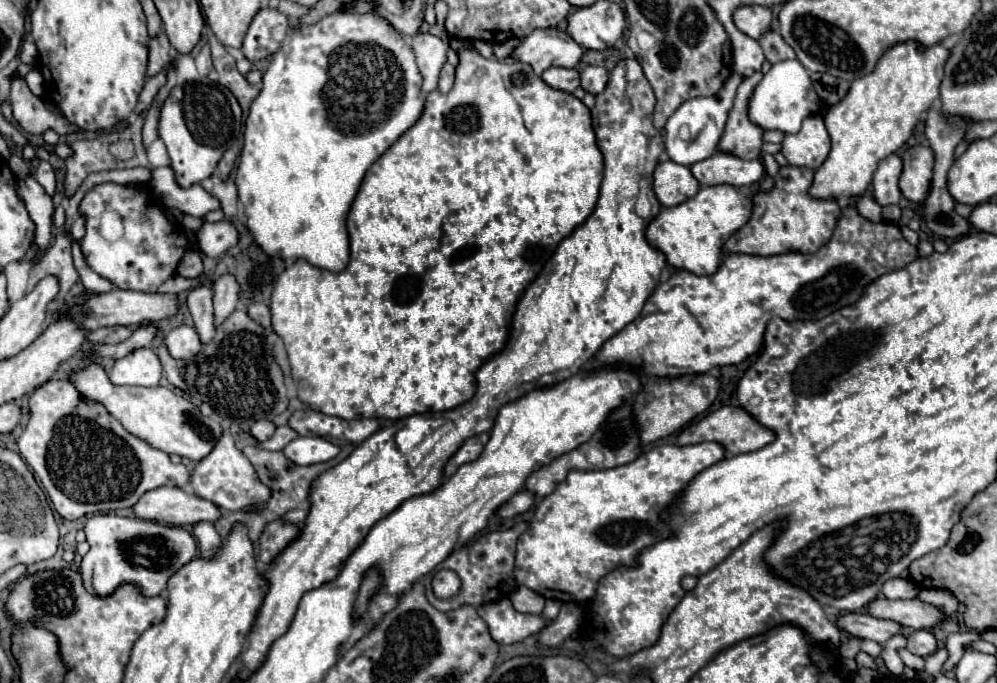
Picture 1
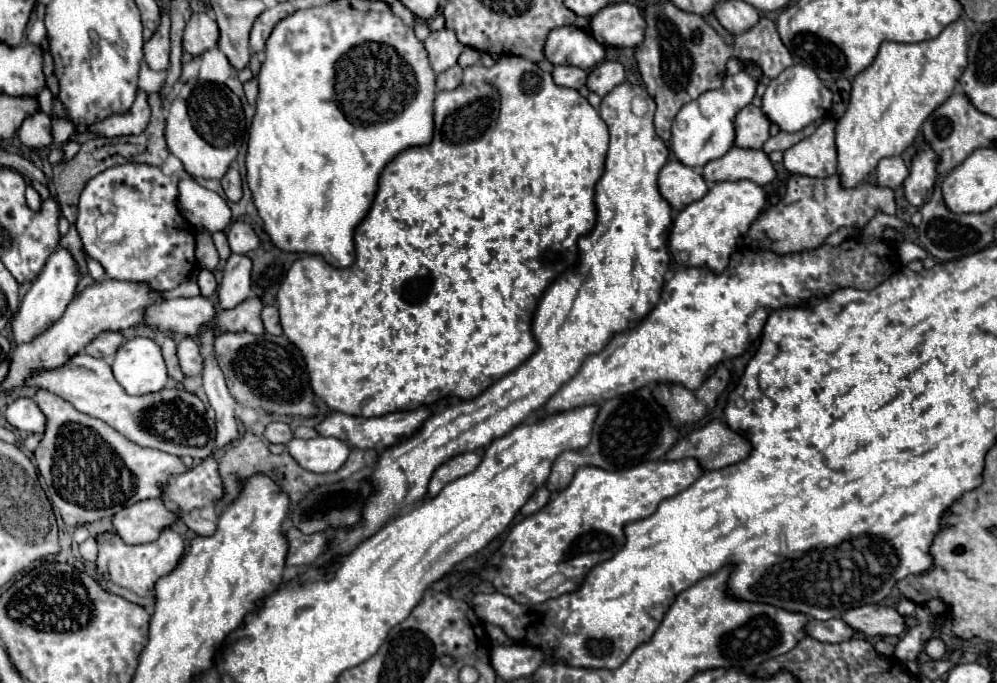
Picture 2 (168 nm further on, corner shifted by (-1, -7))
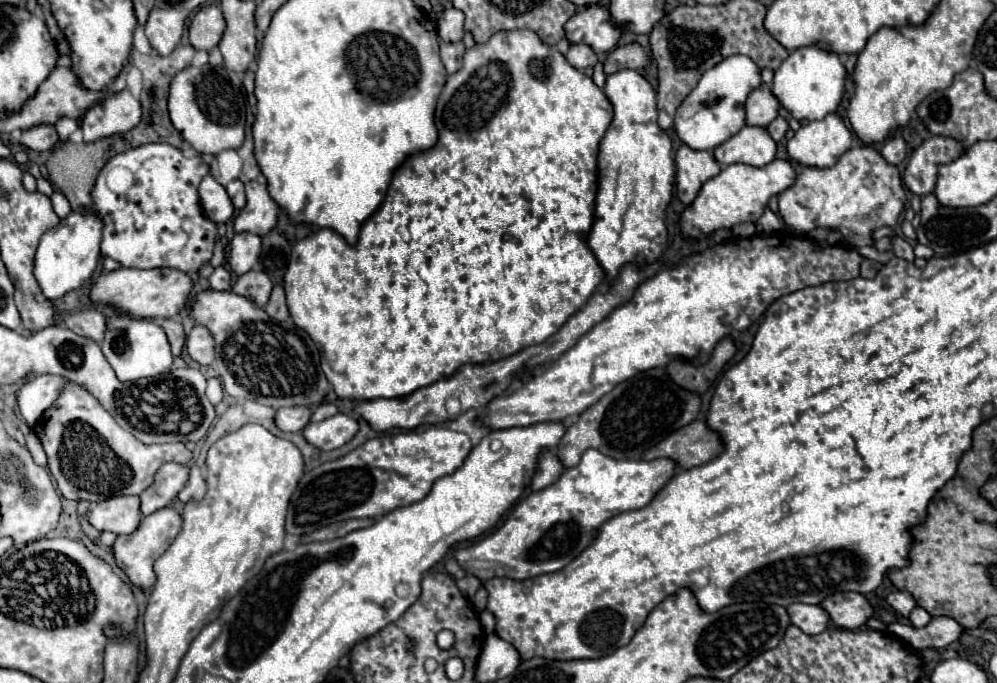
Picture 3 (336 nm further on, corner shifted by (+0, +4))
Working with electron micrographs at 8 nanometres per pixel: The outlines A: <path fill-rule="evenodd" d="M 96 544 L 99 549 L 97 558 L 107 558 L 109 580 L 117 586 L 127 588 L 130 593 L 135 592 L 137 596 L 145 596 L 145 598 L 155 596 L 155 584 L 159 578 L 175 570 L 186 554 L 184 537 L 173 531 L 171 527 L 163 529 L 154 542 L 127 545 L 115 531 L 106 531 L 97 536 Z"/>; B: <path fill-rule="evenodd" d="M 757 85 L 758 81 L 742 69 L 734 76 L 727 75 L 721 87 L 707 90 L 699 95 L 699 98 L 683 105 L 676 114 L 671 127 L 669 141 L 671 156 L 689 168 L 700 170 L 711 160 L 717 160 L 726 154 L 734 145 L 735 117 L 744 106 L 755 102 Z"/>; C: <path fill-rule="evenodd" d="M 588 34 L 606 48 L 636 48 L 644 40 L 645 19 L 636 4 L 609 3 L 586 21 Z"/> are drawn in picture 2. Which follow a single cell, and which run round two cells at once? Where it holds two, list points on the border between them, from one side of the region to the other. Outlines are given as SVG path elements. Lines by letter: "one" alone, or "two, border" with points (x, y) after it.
A: one
B: one
C: one

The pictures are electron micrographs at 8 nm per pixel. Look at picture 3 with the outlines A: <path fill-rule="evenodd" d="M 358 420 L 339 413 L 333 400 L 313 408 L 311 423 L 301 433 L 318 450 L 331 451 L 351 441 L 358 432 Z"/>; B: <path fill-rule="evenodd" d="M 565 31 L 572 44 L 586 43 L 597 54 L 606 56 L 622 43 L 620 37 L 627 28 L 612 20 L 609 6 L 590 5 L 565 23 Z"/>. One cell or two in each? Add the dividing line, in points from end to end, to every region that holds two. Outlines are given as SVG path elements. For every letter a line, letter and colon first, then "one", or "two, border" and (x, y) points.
A: two, border (338, 413), (336, 412), (325, 419), (311, 422)
B: one

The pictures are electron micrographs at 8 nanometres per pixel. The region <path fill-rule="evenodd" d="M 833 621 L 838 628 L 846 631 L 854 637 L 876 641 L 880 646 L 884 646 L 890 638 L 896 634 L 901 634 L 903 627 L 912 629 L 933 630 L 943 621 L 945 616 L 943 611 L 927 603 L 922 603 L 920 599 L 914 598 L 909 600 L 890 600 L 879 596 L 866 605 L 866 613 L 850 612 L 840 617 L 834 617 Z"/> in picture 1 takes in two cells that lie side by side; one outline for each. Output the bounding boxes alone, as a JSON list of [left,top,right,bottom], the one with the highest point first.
[[866,596,943,630],[833,612,903,646]]

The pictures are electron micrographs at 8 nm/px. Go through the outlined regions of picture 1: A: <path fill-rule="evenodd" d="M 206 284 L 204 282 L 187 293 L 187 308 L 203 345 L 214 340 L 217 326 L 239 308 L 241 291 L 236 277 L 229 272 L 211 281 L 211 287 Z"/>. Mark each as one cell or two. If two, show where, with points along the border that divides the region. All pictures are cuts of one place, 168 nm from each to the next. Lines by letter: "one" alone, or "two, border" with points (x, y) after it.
A: two, border (211, 286), (214, 324), (216, 326)

